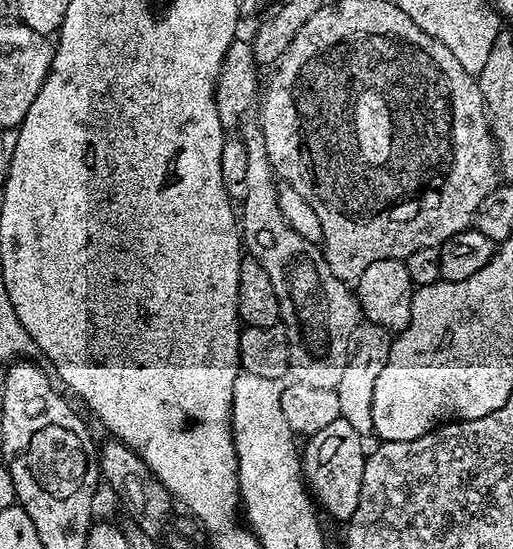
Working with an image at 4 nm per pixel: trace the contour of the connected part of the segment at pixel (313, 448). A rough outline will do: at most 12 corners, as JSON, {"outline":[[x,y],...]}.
{"outline":[[331,422],[303,444],[308,491],[335,519],[359,506],[367,448]]}

